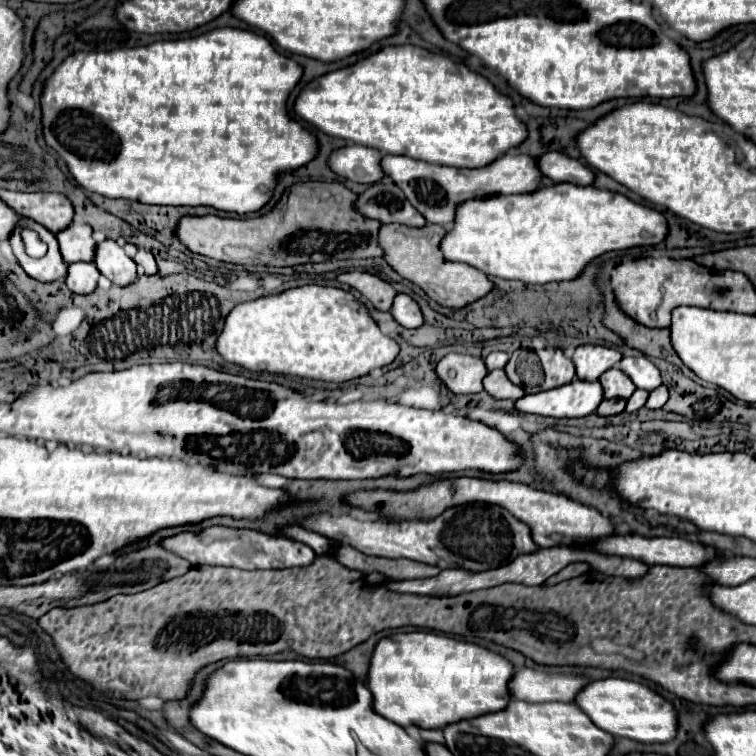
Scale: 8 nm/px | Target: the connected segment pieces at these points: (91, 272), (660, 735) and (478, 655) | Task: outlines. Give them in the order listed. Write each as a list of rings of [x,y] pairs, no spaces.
[[[84,262],[84,264],[70,264],[68,266],[68,276],[66,276],[66,286],[80,296],[86,296],[96,290],[98,284],[98,268],[94,262]]]
[[[606,678],[586,684],[574,698],[574,704],[588,714],[588,718],[604,732],[620,738],[630,738],[636,742],[670,742],[676,736],[676,712],[668,700],[650,690],[648,686],[624,680]]]
[[[398,632],[376,642],[366,686],[372,692],[374,712],[386,720],[398,726],[442,728],[504,708],[510,700],[506,684],[512,674],[514,668],[506,658],[472,642],[432,632]]]

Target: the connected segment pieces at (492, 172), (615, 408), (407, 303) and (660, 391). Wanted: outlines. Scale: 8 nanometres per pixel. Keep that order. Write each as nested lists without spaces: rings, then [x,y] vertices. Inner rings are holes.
[[[506,152],[498,156],[494,162],[482,168],[450,168],[450,166],[436,166],[426,164],[420,160],[412,160],[406,156],[386,154],[380,160],[380,166],[388,178],[402,188],[406,200],[418,208],[418,212],[440,226],[450,226],[454,222],[454,208],[456,204],[470,200],[470,198],[486,198],[486,196],[500,196],[500,194],[516,194],[516,192],[532,192],[540,186],[540,172],[534,166],[534,158],[526,154]]]
[[[618,398],[618,400],[602,400],[602,404],[598,406],[596,414],[598,416],[614,416],[614,414],[620,414],[626,406],[626,400]]]
[[[396,294],[390,312],[392,312],[394,320],[404,328],[418,328],[424,324],[418,304],[406,294]]]
[[[662,384],[662,386],[658,386],[656,390],[650,392],[650,396],[648,396],[648,400],[646,400],[646,408],[650,408],[650,410],[662,408],[662,406],[666,404],[666,400],[668,400],[668,390],[666,390],[666,386]]]

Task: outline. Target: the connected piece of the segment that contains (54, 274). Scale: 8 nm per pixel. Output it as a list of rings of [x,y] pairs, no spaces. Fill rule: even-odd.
[[[24,218],[24,222],[20,222],[20,226],[12,232],[10,236],[10,244],[12,244],[12,250],[18,258],[18,262],[22,264],[22,268],[26,270],[28,276],[32,276],[34,280],[40,280],[40,282],[54,282],[54,280],[60,280],[66,276],[66,262],[62,260],[62,254],[60,254],[60,248],[58,248],[58,240],[52,232],[48,232],[46,228],[42,228],[38,222],[30,220],[30,218]],[[22,226],[26,228],[32,228],[40,234],[40,238],[48,244],[48,254],[42,256],[42,258],[32,258],[26,254],[24,250],[24,242],[22,242],[22,236],[20,236],[20,230]]]

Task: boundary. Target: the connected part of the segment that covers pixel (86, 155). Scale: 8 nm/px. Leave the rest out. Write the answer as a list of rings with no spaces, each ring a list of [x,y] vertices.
[[[214,28],[206,34],[192,36],[192,38],[162,40],[162,42],[152,42],[148,46],[116,48],[108,52],[78,50],[70,54],[44,82],[44,88],[40,94],[44,140],[66,162],[68,172],[74,176],[74,180],[90,192],[96,192],[108,198],[136,200],[144,204],[170,204],[170,206],[202,204],[202,206],[214,206],[218,210],[238,212],[238,214],[256,212],[270,200],[276,174],[300,168],[316,156],[316,138],[308,130],[304,130],[296,120],[292,120],[286,112],[288,94],[296,86],[300,76],[302,76],[302,68],[294,60],[278,54],[266,36],[254,34],[250,30],[238,30],[238,28]]]

